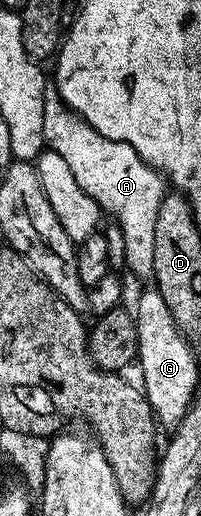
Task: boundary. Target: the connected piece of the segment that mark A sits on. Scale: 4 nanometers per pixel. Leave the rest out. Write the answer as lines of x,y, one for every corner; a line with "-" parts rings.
53,87
47,88
44,99
44,139
46,148
56,151
56,155
62,156
68,163
76,183
84,187
86,194
98,204
99,210
105,216
107,213
113,224
120,227
124,235
125,268
130,268
138,277
153,278
152,251
156,251
156,211
160,211
160,203
168,192
168,185
162,174
156,172
148,163
144,163
144,159
140,159
140,155
131,145
100,135
100,131
93,129
82,117
66,108
58,90

